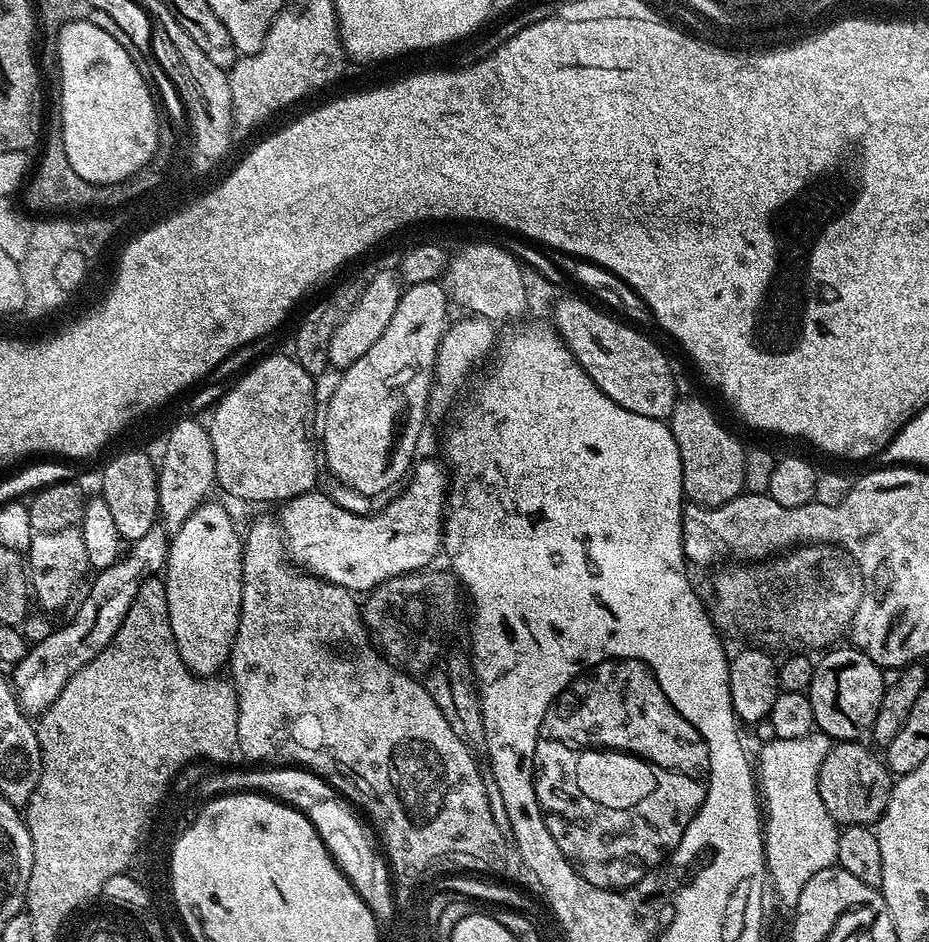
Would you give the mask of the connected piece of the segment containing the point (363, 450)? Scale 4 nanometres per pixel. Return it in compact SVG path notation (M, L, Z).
M431 280L407 285L401 291L398 310L394 310L394 318L390 318L390 326L386 326L382 338L378 338L378 342L374 342L374 346L370 346L370 350L358 358L358 362L343 369L341 376L344 377L337 382L324 414L322 460L328 463L333 481L361 492L363 496L376 498L379 492L386 491L391 484L399 485L409 475L417 459L416 447L420 444L424 415L430 409L436 352L450 323L448 304L450 296L443 283Z

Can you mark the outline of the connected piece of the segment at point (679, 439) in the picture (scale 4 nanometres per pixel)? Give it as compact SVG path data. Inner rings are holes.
M695 396L681 397L669 416L668 425L675 444L679 447L679 458L682 462L683 488L685 497L693 504L706 508L717 508L732 501L743 493L745 472L745 447L739 440L716 418L711 408Z

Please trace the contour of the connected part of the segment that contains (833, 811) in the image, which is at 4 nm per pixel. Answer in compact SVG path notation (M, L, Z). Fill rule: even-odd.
M846 740L833 743L832 749L826 754L826 758L822 762L822 770L818 774L818 794L822 794L822 806L826 806L830 818L834 818L837 825L872 826L886 810L886 802L892 793L893 783L893 773L881 757L879 760L864 745L864 742Z

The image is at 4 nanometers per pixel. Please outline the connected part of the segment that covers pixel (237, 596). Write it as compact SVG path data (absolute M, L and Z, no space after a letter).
M205 502L182 522L178 531L171 533L168 546L168 562L162 573L170 626L176 639L178 650L184 659L184 665L198 676L211 676L219 673L220 667L229 663L232 643L236 640L236 631L240 621L240 603L242 602L242 562L244 546L241 533L236 533L236 524L232 516L220 504Z

